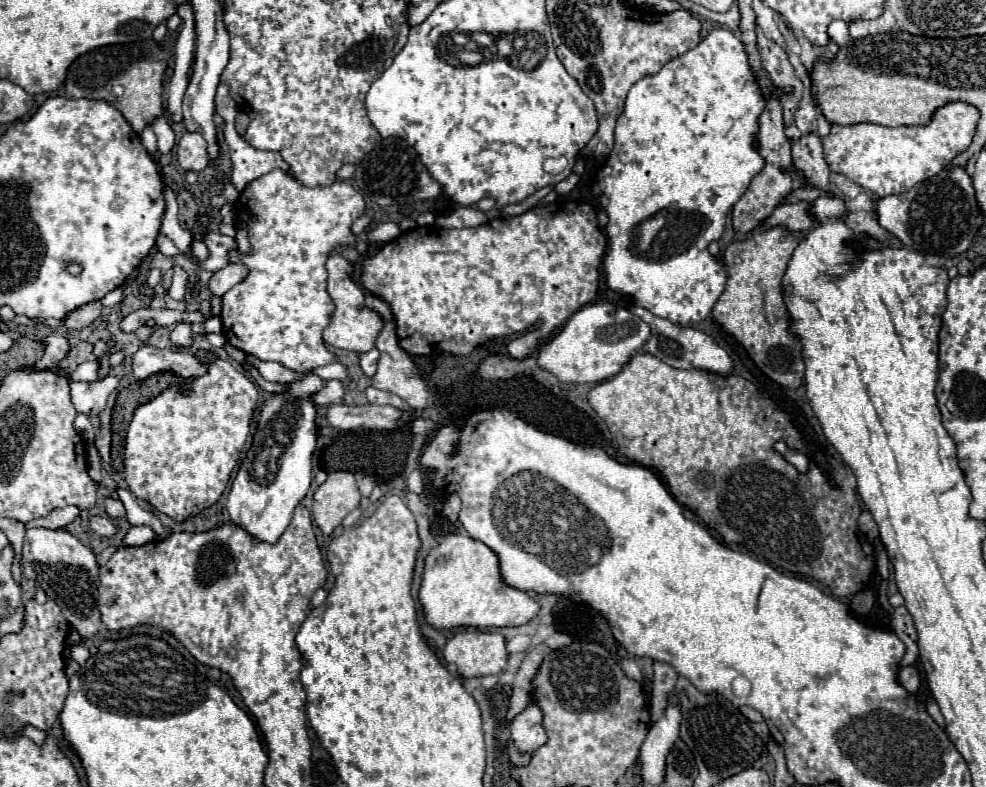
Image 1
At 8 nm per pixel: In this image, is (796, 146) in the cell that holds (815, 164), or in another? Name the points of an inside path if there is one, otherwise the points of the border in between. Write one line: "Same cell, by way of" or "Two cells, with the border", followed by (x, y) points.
Same cell, by way of (804, 154)

